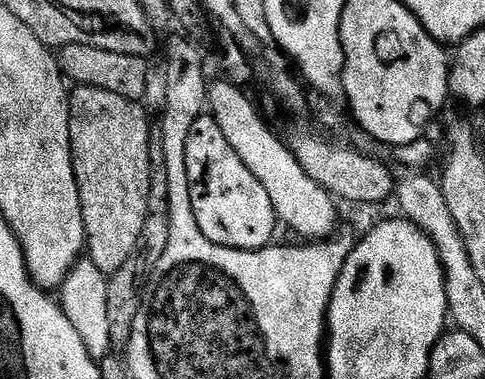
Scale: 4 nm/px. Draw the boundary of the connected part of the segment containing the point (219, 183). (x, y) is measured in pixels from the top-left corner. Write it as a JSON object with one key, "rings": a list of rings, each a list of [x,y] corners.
{"rings":[[[210,114],[200,116],[194,126],[190,126],[190,138],[186,138],[186,170],[190,178],[190,202],[194,206],[194,218],[198,218],[198,226],[210,242],[221,244],[227,248],[240,248],[244,252],[255,252],[258,248],[267,248],[276,224],[276,211],[270,202],[270,194],[262,190],[262,182],[246,170],[242,158],[234,154],[230,142],[222,130],[218,130],[218,122]]]}

